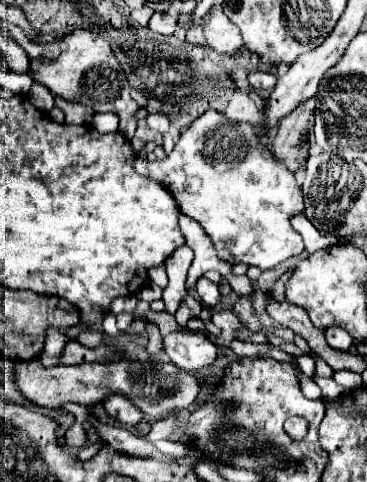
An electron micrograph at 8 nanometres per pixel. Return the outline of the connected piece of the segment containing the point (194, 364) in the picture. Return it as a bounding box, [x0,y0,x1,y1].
[164,331,216,371]

